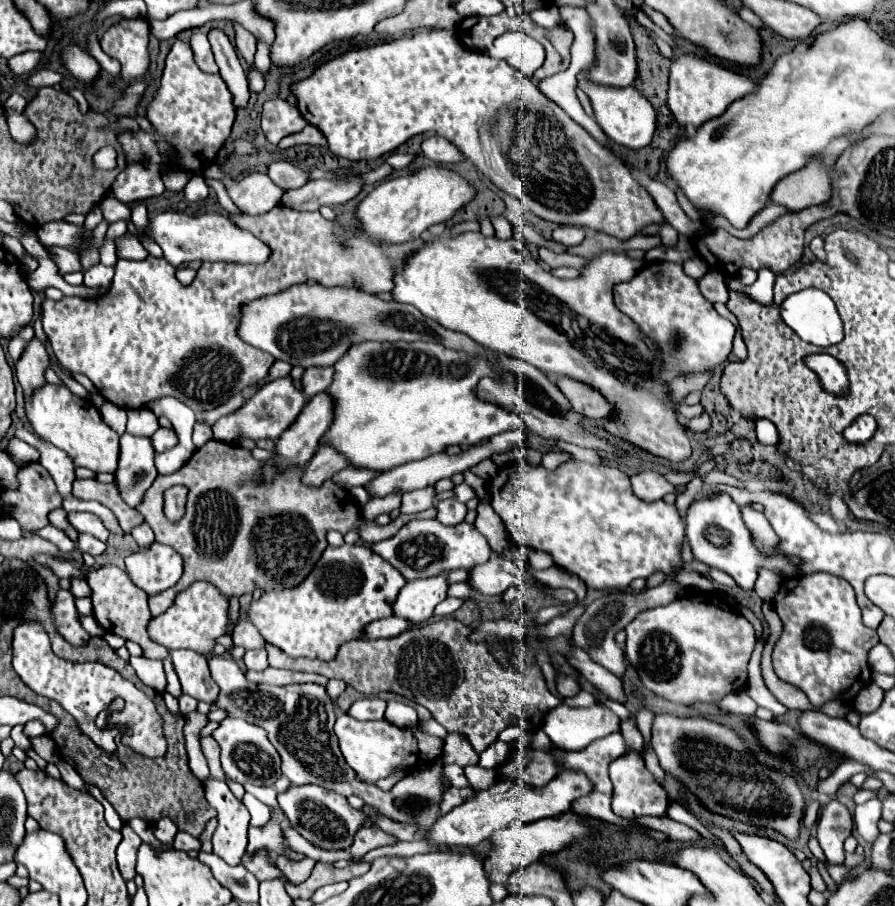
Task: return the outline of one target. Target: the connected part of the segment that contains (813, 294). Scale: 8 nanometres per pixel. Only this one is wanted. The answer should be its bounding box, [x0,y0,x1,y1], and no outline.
[780,289,842,347]

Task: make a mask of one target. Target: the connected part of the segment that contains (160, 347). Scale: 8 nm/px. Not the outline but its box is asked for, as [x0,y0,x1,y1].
[42,205,422,413]

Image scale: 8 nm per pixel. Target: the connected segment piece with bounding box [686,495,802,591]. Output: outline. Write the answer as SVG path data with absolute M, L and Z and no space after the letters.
M728 495L704 499L704 501L694 501L688 509L688 515L686 515L686 537L690 541L690 549L692 549L694 559L706 563L708 567L728 573L738 583L738 587L742 587L744 591L754 589L758 569L770 569L780 577L800 575L800 567L802 567L800 559L792 559L788 555L762 555L754 547L750 533L748 533L746 525L742 523L740 507Z

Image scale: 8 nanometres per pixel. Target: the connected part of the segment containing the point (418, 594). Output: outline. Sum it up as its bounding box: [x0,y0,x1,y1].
[396,573,448,623]

